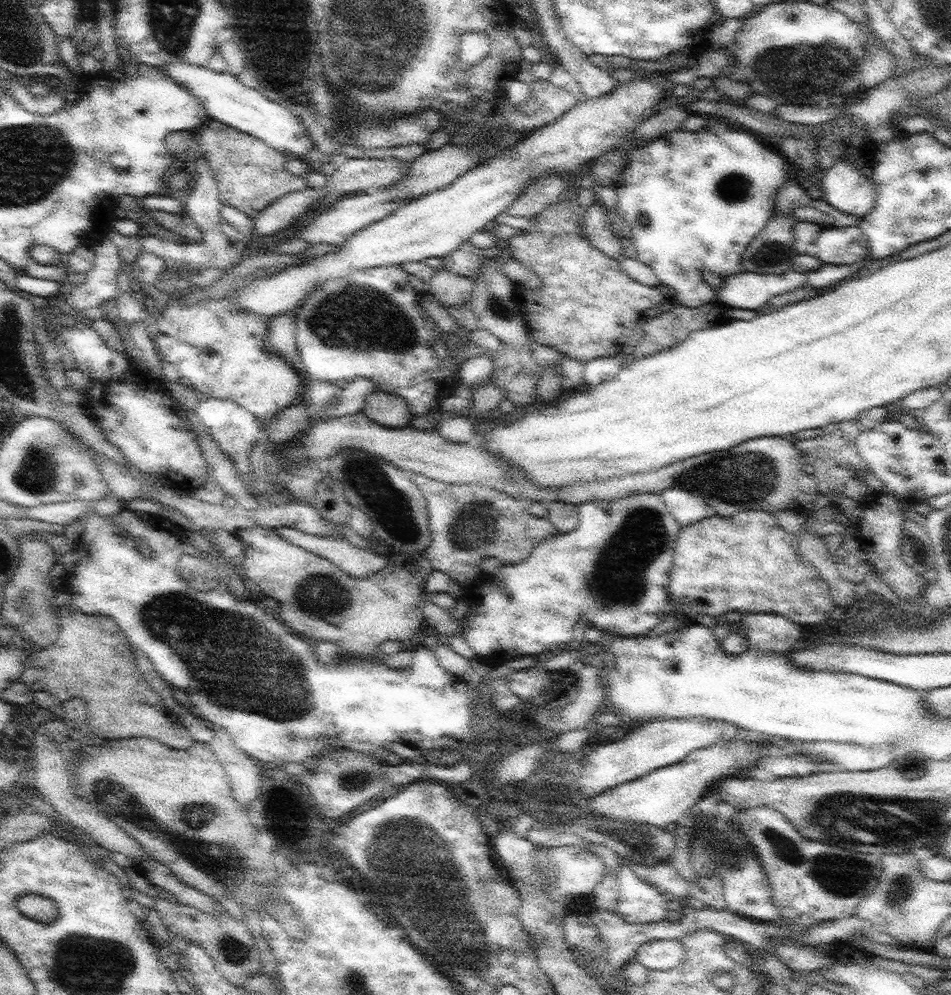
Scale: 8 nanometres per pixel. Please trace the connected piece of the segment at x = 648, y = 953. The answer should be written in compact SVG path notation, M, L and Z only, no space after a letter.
M680 939L650 940L640 945L629 961L642 963L650 971L665 971L682 964L685 946Z

